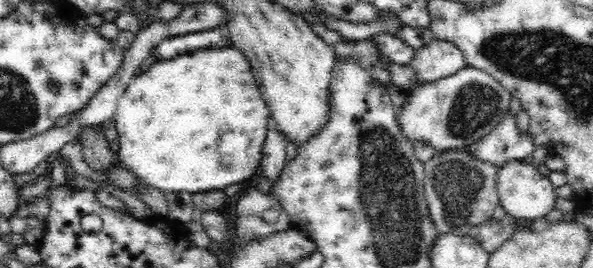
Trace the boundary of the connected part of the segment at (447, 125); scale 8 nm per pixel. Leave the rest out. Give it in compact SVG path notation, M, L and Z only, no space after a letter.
M465 67L458 70L456 74L448 76L448 78L418 85L412 90L406 91L405 102L402 104L400 112L396 114L396 121L399 122L405 138L412 144L423 142L437 153L452 151L453 149L464 150L471 143L479 142L496 129L502 118L509 112L510 98L511 92L506 90L487 72Z

